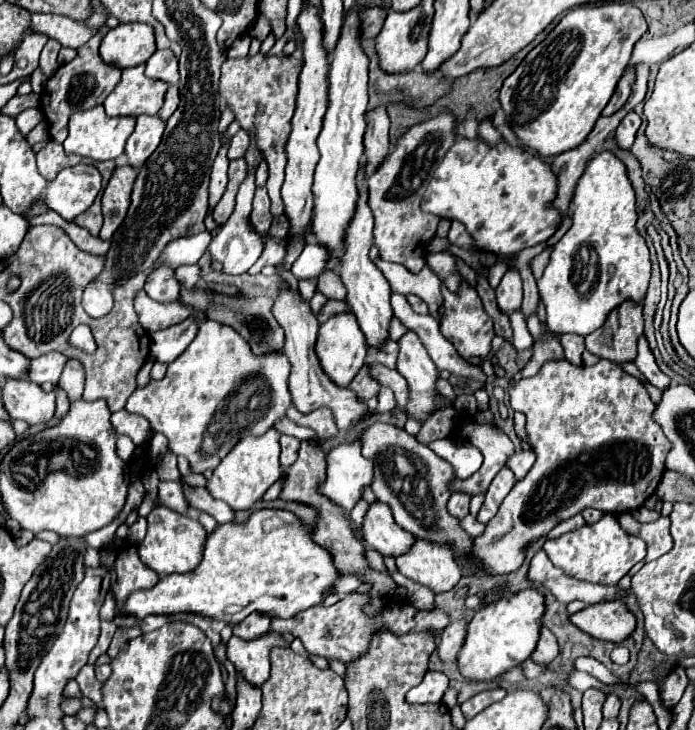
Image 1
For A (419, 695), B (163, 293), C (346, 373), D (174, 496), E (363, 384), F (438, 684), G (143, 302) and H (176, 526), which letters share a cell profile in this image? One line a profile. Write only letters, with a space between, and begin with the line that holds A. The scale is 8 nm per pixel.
A F
B
C
D
E
G
H

